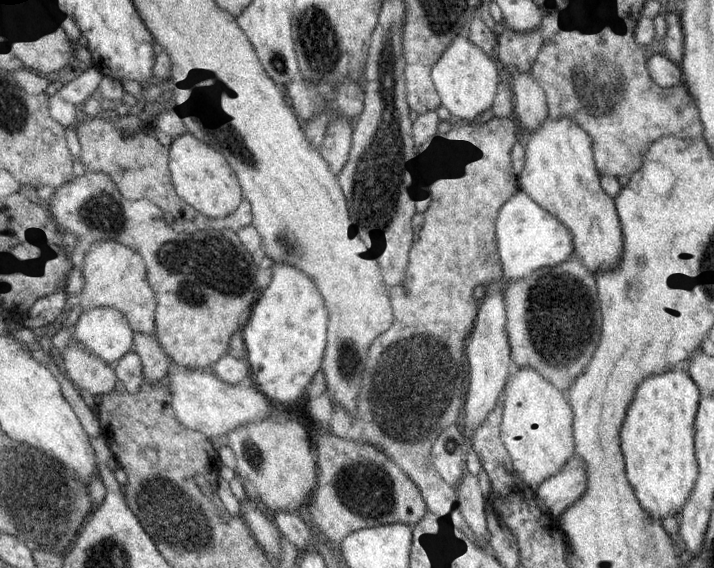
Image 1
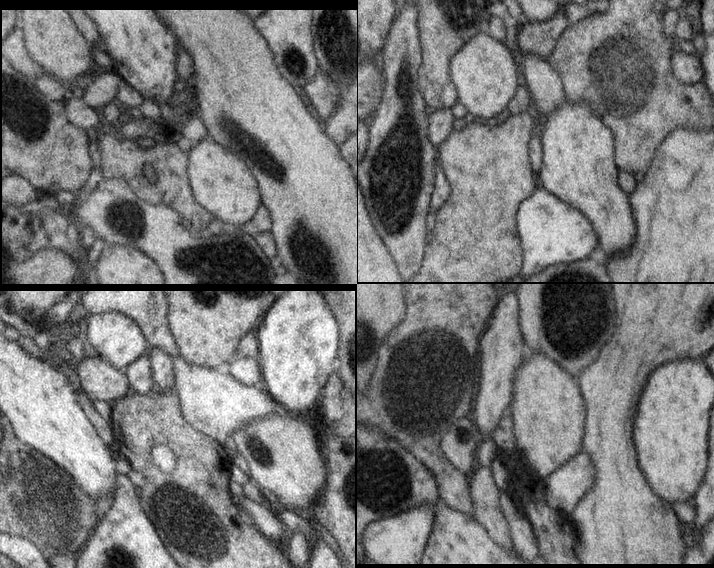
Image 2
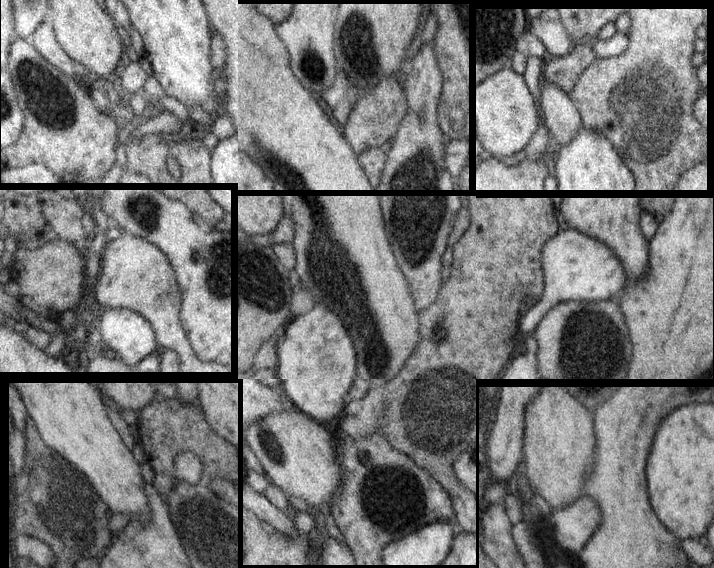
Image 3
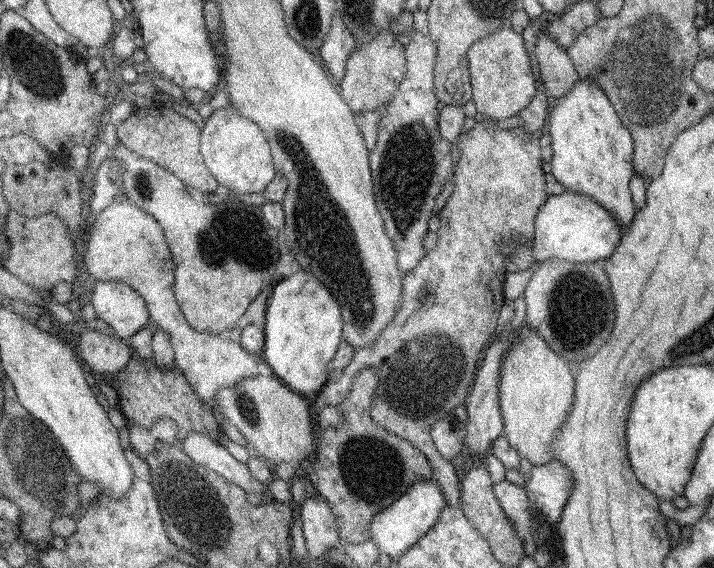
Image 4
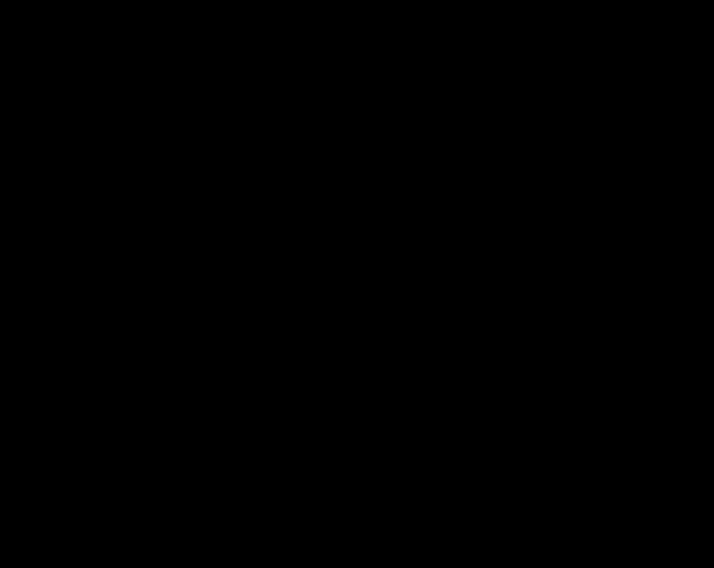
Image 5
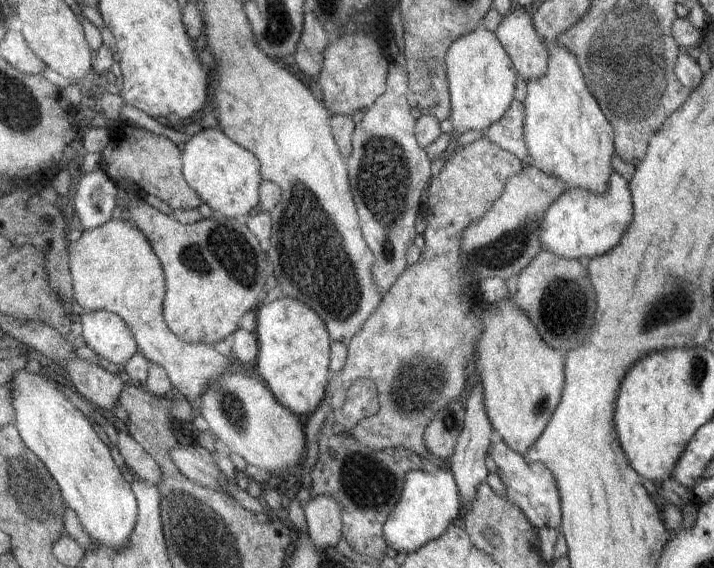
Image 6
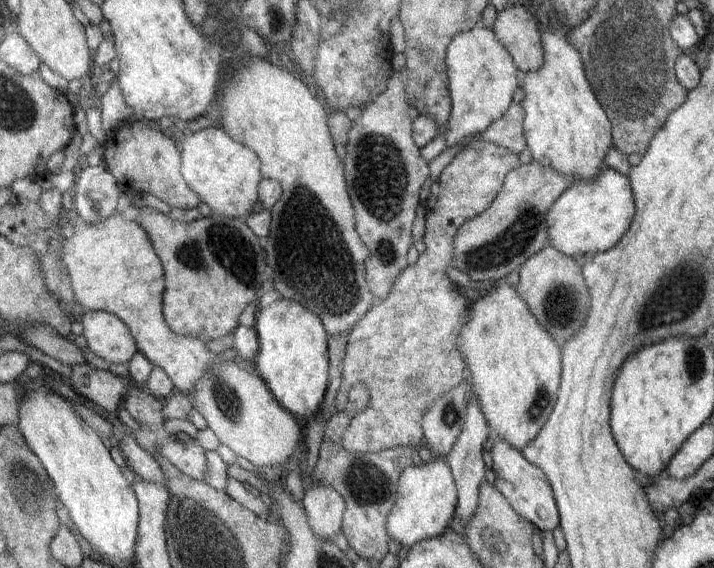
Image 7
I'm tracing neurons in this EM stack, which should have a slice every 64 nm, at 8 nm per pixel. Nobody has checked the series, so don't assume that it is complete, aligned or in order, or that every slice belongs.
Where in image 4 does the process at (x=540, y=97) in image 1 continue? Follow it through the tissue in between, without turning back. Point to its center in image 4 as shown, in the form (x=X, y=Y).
(x=559, y=72)

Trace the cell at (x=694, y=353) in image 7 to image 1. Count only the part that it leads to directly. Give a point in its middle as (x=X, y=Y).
(x=658, y=434)

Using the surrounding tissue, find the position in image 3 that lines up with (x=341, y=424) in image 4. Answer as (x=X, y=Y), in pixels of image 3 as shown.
(x=358, y=453)

